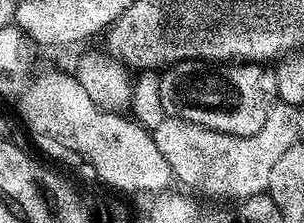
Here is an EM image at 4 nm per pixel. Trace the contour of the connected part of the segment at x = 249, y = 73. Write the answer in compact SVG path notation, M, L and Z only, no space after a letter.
M179 61L166 66L161 76L159 105L164 114L229 135L253 135L261 131L279 95L274 68L263 63Z

